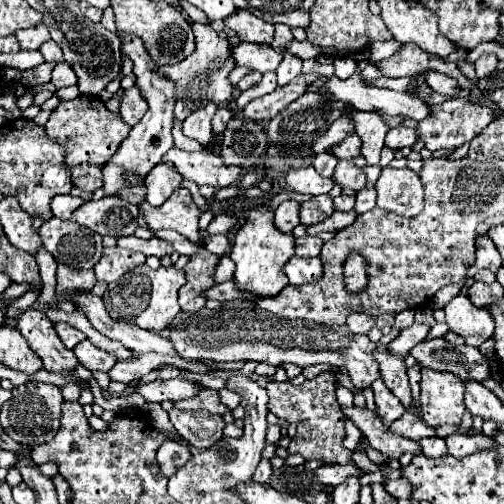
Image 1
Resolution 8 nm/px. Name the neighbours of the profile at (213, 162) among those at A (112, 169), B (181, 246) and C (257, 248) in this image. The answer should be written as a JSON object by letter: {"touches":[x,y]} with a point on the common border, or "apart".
{"A":{"touches":[166,153]},"B":"apart","C":"apart"}

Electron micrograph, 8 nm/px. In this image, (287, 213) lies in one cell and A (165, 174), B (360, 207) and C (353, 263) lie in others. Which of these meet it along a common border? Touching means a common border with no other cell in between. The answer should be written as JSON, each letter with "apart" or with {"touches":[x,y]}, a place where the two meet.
{"A":"apart","B":"apart","C":"apart"}

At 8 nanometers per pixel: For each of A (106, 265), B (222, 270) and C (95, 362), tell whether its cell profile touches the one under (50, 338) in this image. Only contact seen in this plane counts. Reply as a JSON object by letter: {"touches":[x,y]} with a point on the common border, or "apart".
{"A":"apart","B":"apart","C":{"touches":[75,356]}}

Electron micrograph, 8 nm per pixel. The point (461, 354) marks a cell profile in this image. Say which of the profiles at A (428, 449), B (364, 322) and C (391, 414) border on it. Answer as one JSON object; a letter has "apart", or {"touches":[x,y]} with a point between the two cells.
{"A":"apart","B":"apart","C":"apart"}

